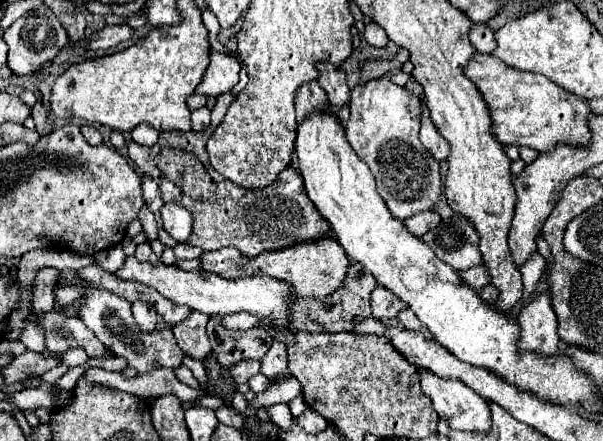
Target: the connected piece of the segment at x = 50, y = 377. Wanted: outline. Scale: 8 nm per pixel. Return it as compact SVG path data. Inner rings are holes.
M63 363L56 368L52 369L51 371L46 372L41 376L41 380L43 383L49 383L53 384L55 383L59 378L61 378L70 367L67 367L67 365L63 365Z

